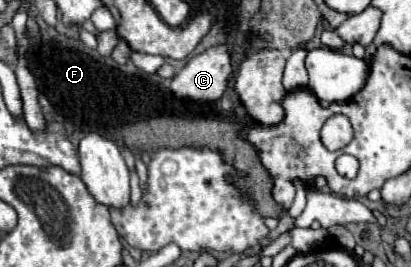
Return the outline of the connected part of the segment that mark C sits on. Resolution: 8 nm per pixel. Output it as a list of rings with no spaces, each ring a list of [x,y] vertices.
[[[215,46],[189,60],[173,78],[169,92],[193,102],[215,102],[227,88],[231,76],[229,48]]]

